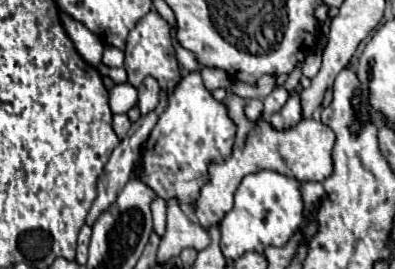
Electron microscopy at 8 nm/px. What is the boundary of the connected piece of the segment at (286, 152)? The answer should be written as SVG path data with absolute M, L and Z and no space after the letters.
M229 94L225 98L225 104L229 108L231 118L237 124L237 140L235 140L231 158L223 160L221 164L209 166L211 180L201 188L199 200L193 204L193 214L203 228L209 228L211 224L219 224L223 220L223 216L231 210L233 194L245 174L259 172L259 170L275 170L275 172L291 176L299 182L309 182L309 180L321 182L323 178L331 176L331 172L333 172L331 150L335 144L335 134L329 126L325 126L323 122L315 122L313 118L305 118L297 126L297 130L277 132L265 120L257 120L257 122L247 120L243 114L243 108L245 108L243 98Z

